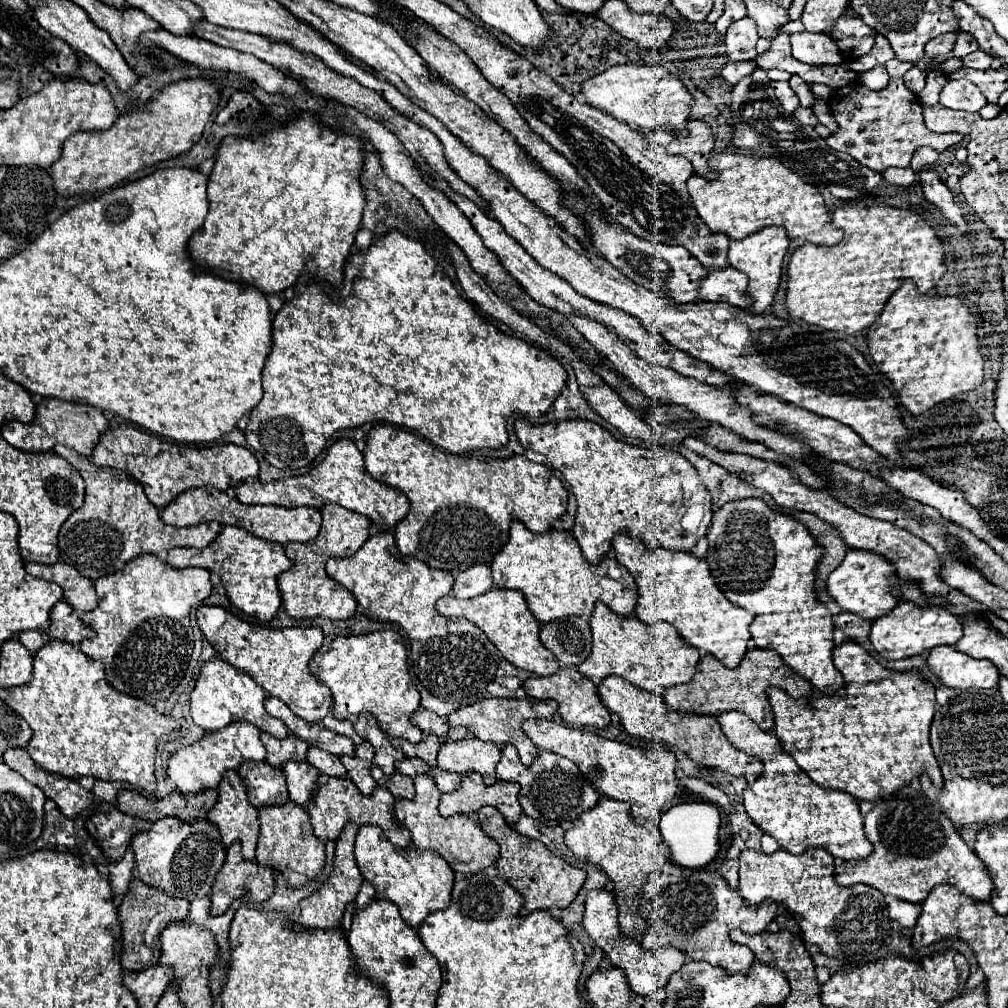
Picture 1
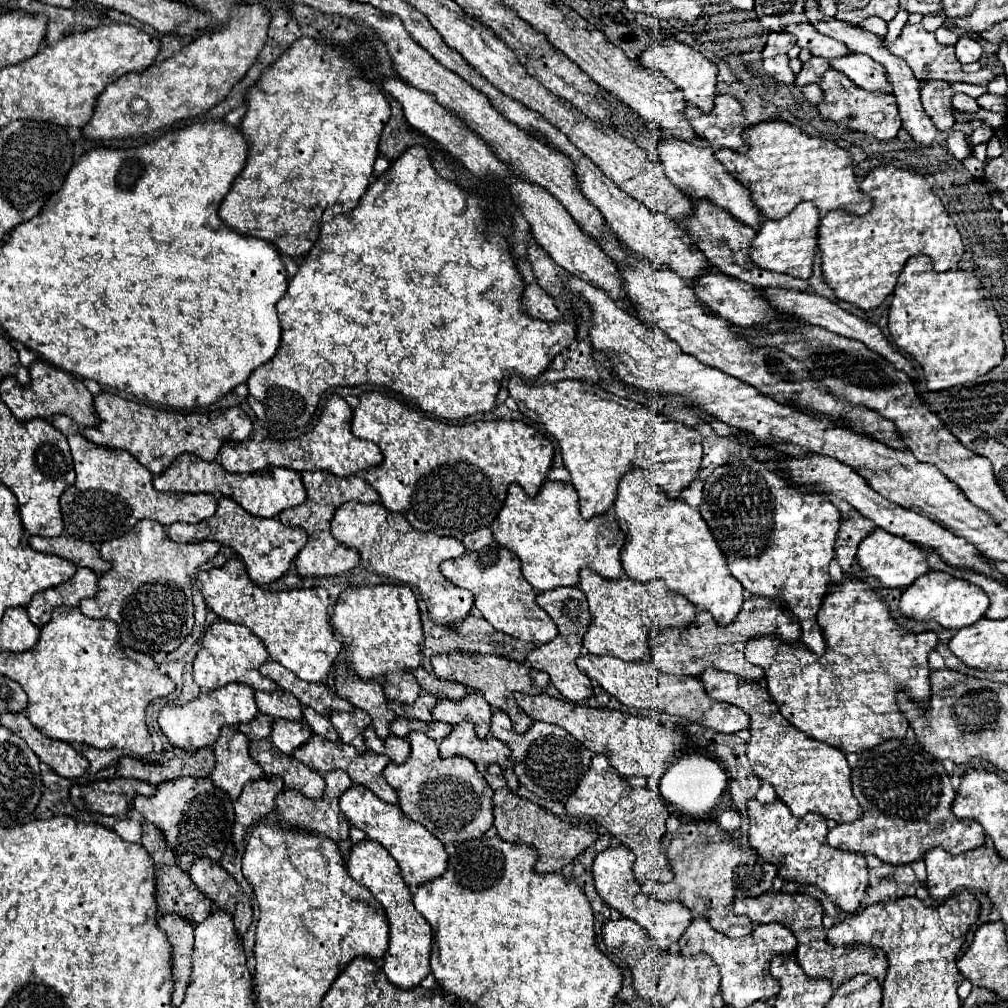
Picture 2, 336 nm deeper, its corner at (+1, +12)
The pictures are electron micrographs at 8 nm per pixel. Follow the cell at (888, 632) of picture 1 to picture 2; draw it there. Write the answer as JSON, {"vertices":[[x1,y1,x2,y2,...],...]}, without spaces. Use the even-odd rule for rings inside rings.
{"vertices":[[930,571,922,577,918,577,900,597,900,615,912,621,936,621,940,623,944,629,952,629,958,631,962,627,970,627,974,625,978,619,984,617,986,609,988,609,988,597,982,589,978,589,978,585,964,581,964,579,956,579,950,573,944,571]]}

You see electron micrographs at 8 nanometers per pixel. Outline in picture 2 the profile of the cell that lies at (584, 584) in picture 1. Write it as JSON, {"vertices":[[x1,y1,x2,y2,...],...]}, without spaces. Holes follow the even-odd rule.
{"vertices":[[546,481,536,497,528,497,520,485,510,485,506,503,498,517,492,523,492,535,494,541,508,551,516,553,522,561,522,575,524,579,540,593,550,591,556,587,572,587,580,579,580,569,590,567,604,579,622,579,624,569,620,561,620,549,624,545,624,535,610,515,596,515,592,519,584,519,578,511,578,493,572,485,564,483,552,483]]}

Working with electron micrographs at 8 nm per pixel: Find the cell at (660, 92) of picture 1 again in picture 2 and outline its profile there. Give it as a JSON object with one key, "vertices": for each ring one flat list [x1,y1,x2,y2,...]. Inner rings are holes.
{"vertices":[[670,41,670,43,658,43,648,47,642,55,640,55,640,65,642,67,652,67,662,71,670,81,674,81,674,85,678,85,678,89,682,91,684,99,690,105,696,105,698,109,702,109,704,113,708,113,714,107,714,97,716,97,716,65,712,61,708,61,700,51,678,43,678,41]]}

